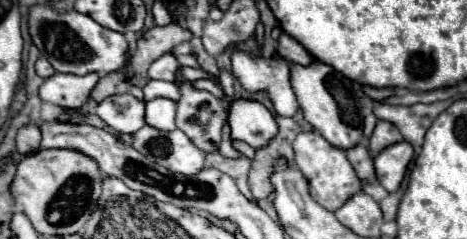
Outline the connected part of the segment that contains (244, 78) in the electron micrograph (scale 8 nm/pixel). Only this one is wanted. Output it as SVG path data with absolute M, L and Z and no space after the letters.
M235 49L233 75L249 91L267 91L277 113L295 113L295 93L289 83L289 65L285 59L263 59L249 57Z

